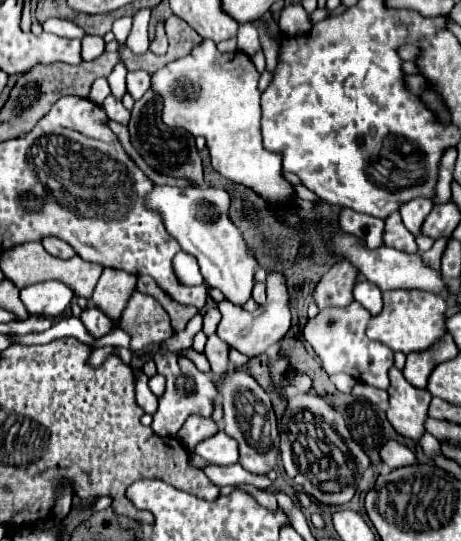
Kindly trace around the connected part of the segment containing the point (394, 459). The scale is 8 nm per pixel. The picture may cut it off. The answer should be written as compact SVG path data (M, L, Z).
M388 441L380 449L380 457L390 469L398 469L404 465L416 465L416 455L406 445L402 445L398 441Z

